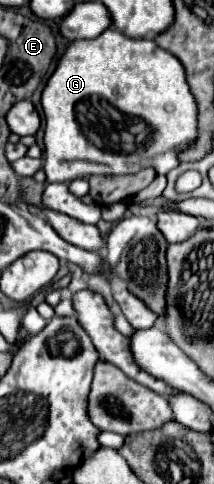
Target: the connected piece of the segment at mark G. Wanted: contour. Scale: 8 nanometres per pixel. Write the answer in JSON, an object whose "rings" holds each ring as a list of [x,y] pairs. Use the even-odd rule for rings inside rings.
{"rings":[[[116,28],[104,30],[104,34],[94,40],[76,40],[68,46],[58,68],[46,82],[42,108],[46,118],[44,172],[48,184],[88,176],[136,174],[144,168],[154,168],[156,174],[168,174],[180,164],[178,154],[190,148],[198,138],[196,98],[186,82],[180,60],[154,44],[154,40],[132,40]]]}

